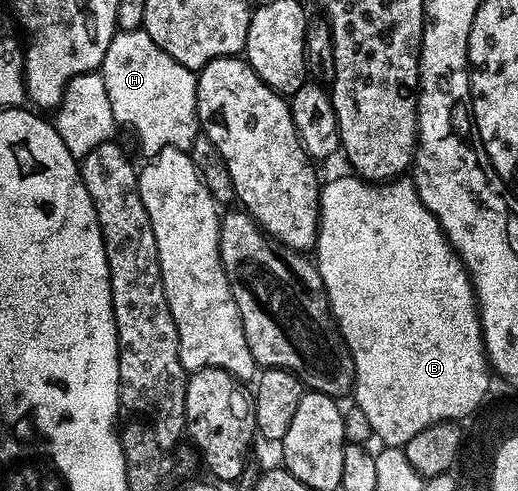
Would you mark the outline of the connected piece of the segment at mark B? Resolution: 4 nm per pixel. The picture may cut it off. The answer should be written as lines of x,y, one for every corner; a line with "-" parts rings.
356,175
349,177
333,177
321,185
321,218
317,221
317,243
315,246
315,264
325,284
325,294
329,300
329,309
337,322
337,329
351,351
351,359
355,367
355,379
351,396
363,407
363,412
371,422
373,437
381,440
386,446
404,447
411,438
419,435
423,427
431,427
431,423
440,421
460,422
468,419
476,409
483,405
489,393
489,377
491,366
485,356
485,340
481,330
481,314
477,311
477,297
473,293
473,282
461,261
460,255
451,247
445,238
441,224
423,207
423,199
419,199
419,191
415,187
412,176
402,175
391,181
370,183
362,181

